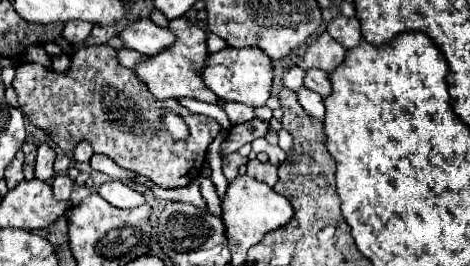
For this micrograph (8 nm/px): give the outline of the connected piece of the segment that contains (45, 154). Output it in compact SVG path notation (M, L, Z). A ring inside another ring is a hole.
M42 143L38 147L38 157L36 157L36 177L46 181L48 177L54 175L54 169L52 169L52 163L54 163L54 149L48 145L48 143Z

